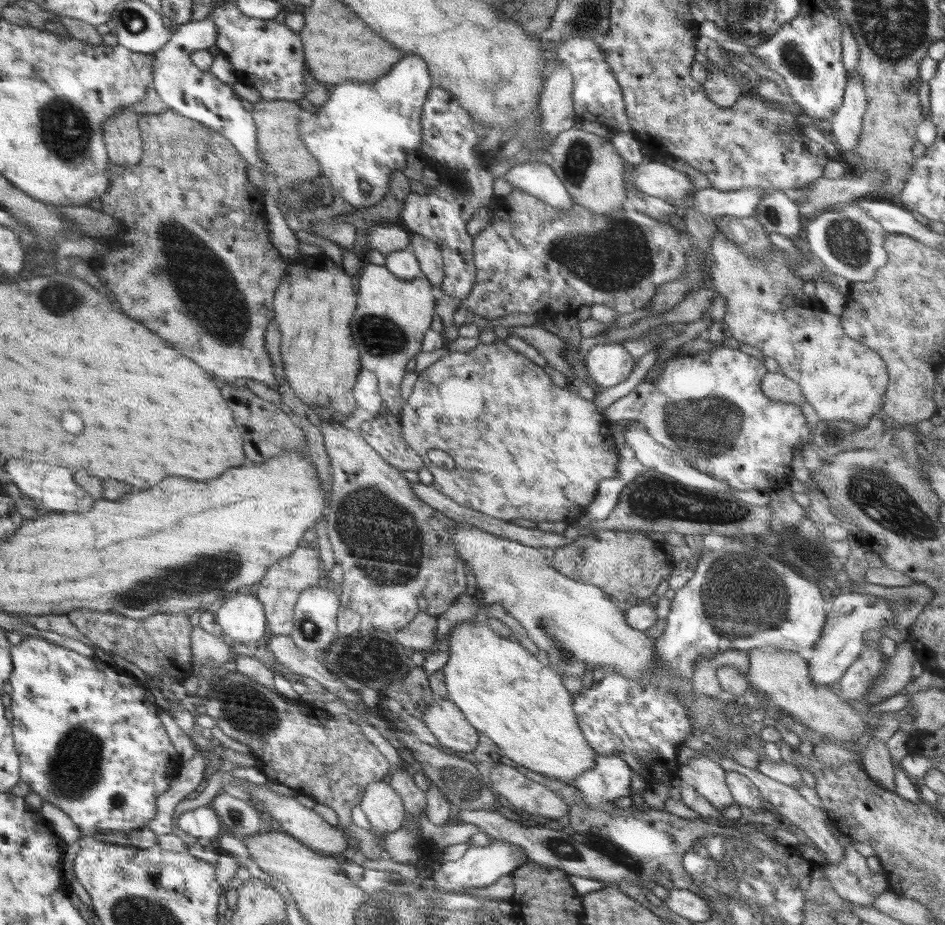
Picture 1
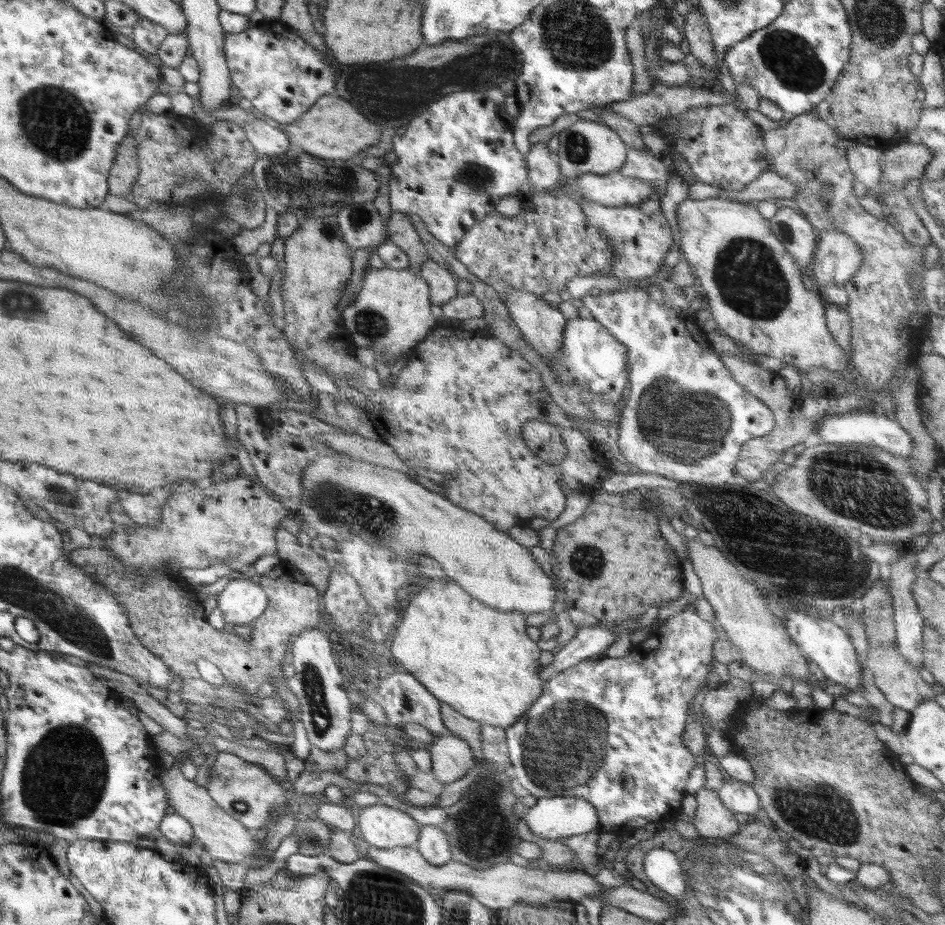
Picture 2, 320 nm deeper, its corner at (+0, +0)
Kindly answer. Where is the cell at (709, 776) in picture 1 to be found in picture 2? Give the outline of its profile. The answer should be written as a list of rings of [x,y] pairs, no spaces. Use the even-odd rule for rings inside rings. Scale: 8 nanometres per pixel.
[[[702,788],[694,795],[697,802],[692,822],[699,839],[722,840],[736,834],[741,826],[719,799],[719,793]]]

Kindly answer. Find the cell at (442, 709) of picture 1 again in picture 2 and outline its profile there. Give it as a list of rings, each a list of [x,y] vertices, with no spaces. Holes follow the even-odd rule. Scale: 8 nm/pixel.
[[[447,731],[431,746],[431,773],[444,785],[460,780],[475,762],[472,749],[457,734]]]

